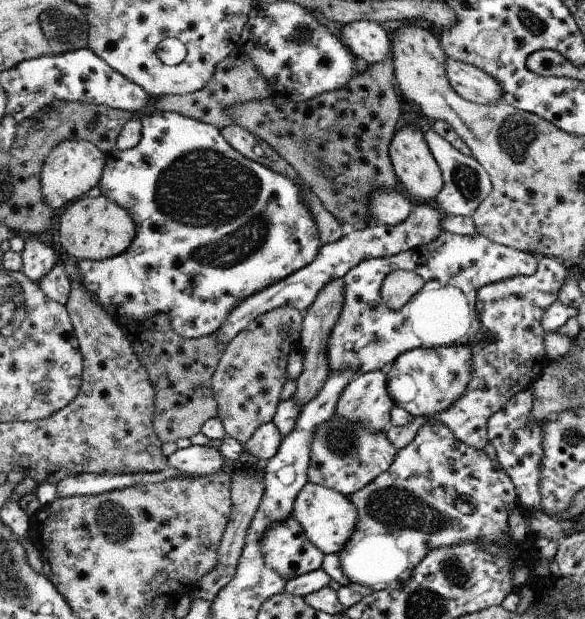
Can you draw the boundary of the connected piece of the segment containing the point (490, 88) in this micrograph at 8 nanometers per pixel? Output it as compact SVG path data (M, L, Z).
M446 57L446 79L450 81L450 87L466 101L490 104L502 99L502 87L498 81L472 64Z

